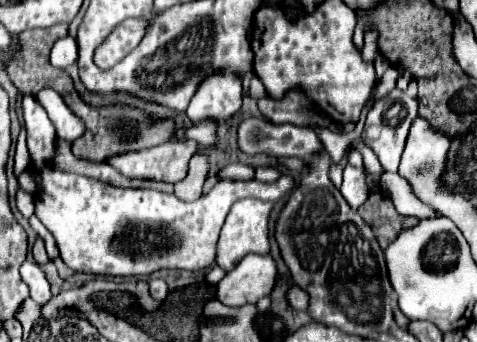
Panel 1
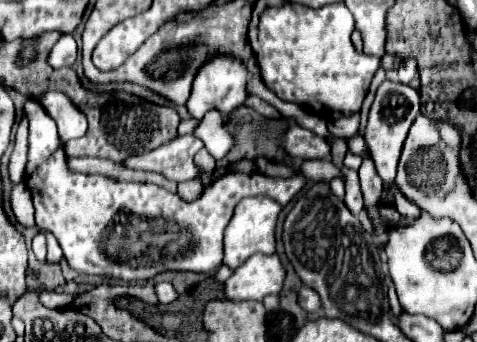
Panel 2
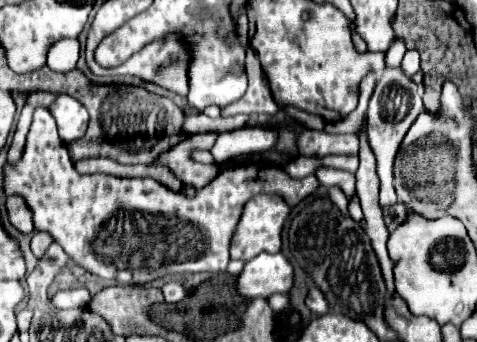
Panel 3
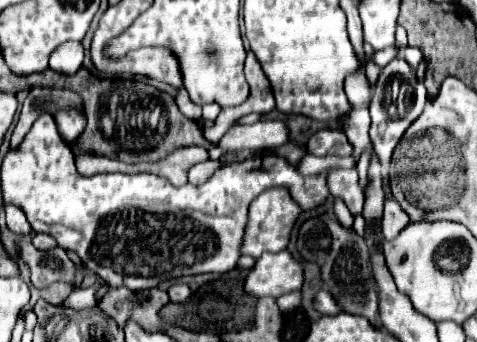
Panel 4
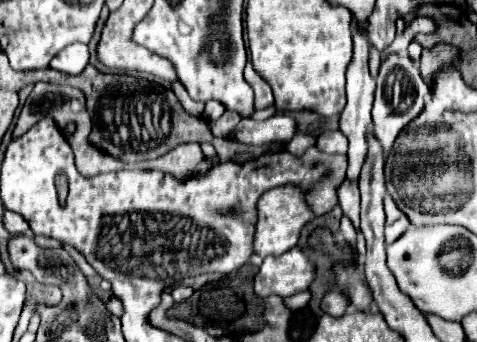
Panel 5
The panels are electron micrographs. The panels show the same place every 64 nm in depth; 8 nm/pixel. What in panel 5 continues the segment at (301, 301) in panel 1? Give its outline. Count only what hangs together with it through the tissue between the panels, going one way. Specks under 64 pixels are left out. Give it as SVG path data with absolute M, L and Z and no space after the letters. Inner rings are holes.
M338 290L326 292L322 298L322 310L332 316L342 316L348 310L348 300L344 300L344 294L340 294Z

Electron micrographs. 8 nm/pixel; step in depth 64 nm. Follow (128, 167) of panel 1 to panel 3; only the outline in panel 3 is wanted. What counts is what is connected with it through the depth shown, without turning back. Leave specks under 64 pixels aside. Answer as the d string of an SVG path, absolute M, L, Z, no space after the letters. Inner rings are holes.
M210 132L194 134L194 136L178 142L178 144L174 144L166 152L162 152L152 164L154 166L166 166L184 184L204 188L206 184L210 184L216 178L218 166L216 164L208 166L208 164L194 162L192 152L210 150L212 144L214 144L214 134L210 134Z

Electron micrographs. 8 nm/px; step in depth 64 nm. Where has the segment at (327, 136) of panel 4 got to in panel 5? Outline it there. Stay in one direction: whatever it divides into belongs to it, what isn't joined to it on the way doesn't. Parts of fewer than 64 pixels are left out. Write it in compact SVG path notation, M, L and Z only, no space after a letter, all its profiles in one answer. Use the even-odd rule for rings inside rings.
M328 130L328 132L322 132L318 136L316 148L320 152L326 152L326 154L346 154L348 152L348 140L340 130L334 130L334 132Z

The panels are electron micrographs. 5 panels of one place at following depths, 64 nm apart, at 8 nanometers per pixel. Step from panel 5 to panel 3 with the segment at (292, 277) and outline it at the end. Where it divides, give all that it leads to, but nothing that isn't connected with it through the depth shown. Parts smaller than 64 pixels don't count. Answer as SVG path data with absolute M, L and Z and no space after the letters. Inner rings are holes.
M282 252L258 254L246 262L236 278L236 290L244 298L268 298L270 294L286 294L292 288L292 264Z

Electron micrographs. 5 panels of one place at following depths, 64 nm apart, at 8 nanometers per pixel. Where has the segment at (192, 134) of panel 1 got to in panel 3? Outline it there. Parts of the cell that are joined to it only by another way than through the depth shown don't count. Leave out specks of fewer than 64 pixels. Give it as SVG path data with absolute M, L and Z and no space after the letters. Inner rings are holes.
M238 128L238 130L230 130L230 132L220 132L210 152L212 152L216 164L222 164L236 154L270 150L274 146L274 142L276 142L276 132L272 132L272 130Z

